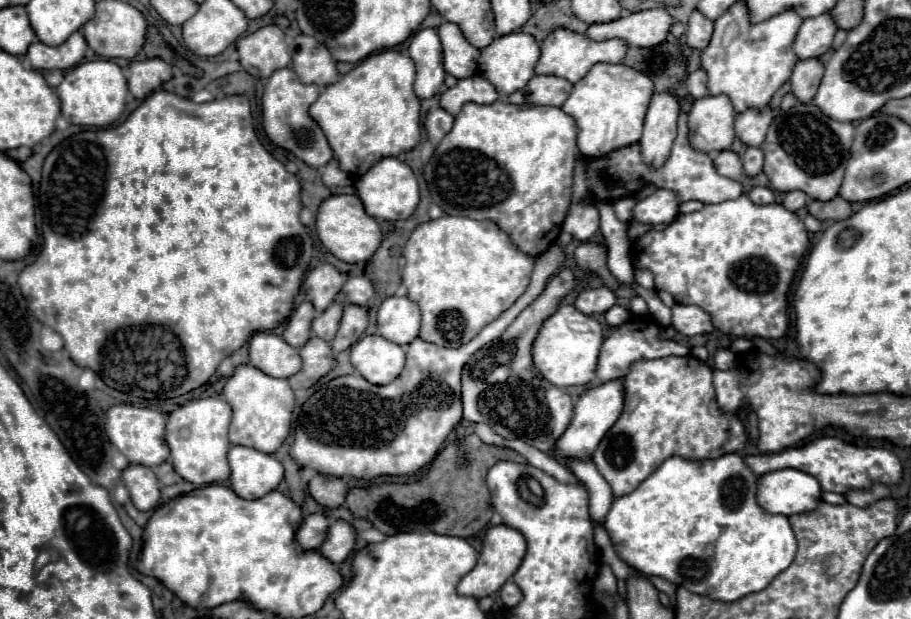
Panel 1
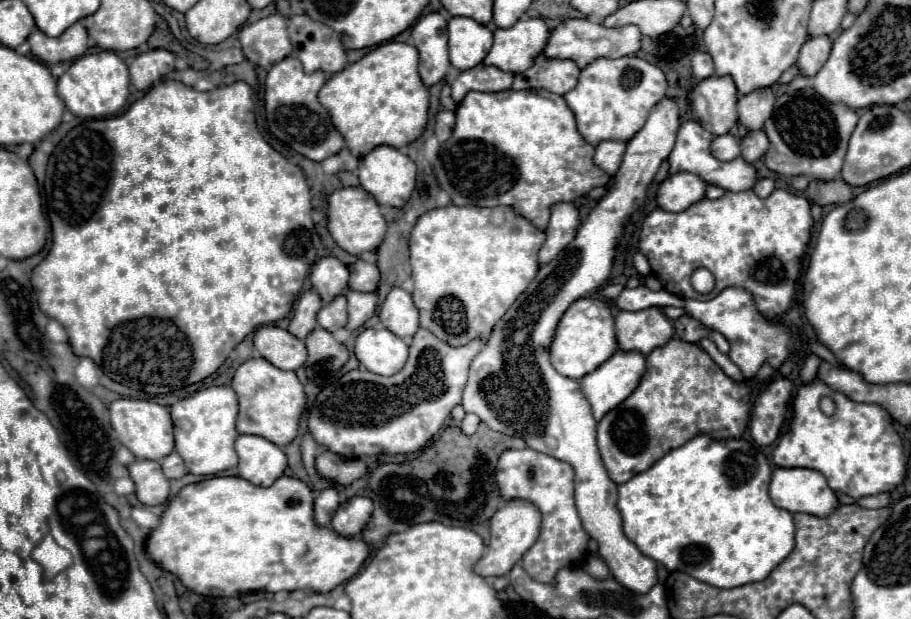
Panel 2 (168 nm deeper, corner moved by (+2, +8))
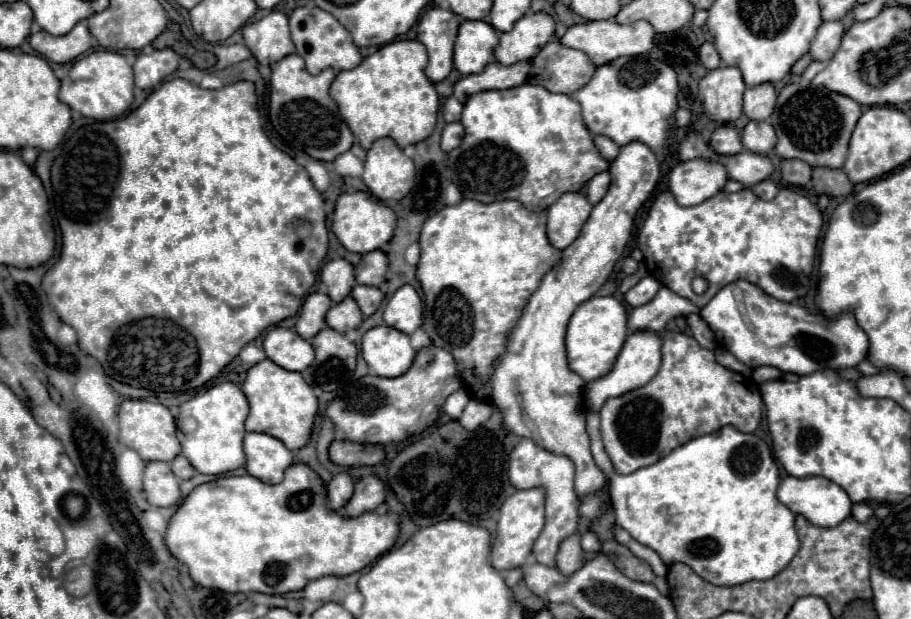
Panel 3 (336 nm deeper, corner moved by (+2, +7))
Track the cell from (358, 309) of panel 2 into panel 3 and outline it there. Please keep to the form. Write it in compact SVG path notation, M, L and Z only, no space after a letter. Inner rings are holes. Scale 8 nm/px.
M356 284L352 288L352 298L358 302L360 310L364 316L370 316L378 310L378 306L382 304L384 300L384 294L380 288L374 288L374 286L362 286L362 284Z

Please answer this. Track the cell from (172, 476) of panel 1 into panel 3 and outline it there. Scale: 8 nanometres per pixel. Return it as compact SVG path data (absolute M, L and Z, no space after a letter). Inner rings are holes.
M176 456L176 460L170 462L170 468L172 472L180 478L180 480L190 480L194 474L196 474L196 468L192 468L192 464L188 462L186 456Z

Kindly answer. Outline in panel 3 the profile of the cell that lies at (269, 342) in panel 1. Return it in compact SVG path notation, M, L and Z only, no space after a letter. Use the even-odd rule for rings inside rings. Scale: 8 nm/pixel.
M274 326L264 338L266 356L278 366L294 372L304 372L314 360L314 348L310 342L300 338L294 330Z

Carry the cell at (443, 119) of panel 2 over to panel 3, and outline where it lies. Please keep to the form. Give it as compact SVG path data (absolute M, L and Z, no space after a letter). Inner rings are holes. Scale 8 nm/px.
M460 122L448 124L444 128L444 132L442 132L442 150L444 152L450 152L452 148L458 148L462 136L464 136L464 126Z

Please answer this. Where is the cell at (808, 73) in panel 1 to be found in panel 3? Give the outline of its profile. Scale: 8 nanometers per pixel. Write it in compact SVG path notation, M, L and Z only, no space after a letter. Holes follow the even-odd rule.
M832 20L832 22L822 22L822 26L818 28L818 34L810 46L810 54L814 60L830 60L836 52L836 48L840 46L844 34L844 26L840 20Z

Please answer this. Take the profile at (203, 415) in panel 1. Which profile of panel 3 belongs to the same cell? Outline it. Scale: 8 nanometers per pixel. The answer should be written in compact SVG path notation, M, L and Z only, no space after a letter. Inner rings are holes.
M222 382L208 390L202 390L192 400L180 406L176 424L182 454L200 474L224 474L244 466L246 454L242 450L242 440L246 434L244 420L248 412L248 398L234 382Z

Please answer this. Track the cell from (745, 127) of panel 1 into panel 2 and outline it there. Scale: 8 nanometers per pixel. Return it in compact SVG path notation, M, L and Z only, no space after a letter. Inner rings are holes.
M758 89L748 95L742 95L738 99L738 121L750 131L762 129L768 115L772 115L774 101L776 97L770 89Z

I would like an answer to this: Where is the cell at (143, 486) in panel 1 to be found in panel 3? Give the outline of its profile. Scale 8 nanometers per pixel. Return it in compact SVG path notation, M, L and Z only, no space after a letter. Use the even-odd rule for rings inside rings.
M168 462L146 464L144 494L154 506L174 506L180 500L180 480L176 480Z

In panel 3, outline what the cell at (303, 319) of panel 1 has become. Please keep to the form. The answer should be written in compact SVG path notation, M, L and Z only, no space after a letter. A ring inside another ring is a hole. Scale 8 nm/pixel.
M322 292L310 294L302 304L302 310L296 322L296 332L304 336L304 340L310 340L312 336L316 336L326 324L324 318L330 306L332 306L332 300L328 300L328 294L322 294Z

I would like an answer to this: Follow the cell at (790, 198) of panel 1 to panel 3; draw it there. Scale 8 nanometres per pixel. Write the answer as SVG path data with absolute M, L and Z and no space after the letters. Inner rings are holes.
M780 160L782 180L792 186L804 186L812 178L812 168L804 160Z

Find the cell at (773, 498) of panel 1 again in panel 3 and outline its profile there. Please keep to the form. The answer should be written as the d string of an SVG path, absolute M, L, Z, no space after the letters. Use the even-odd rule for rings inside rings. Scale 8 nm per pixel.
M786 476L778 486L778 500L788 510L792 510L794 514L802 514L806 520L810 520L820 528L832 528L840 524L840 520L846 520L852 512L852 500L848 498L848 494L838 484L822 476L810 476L810 478Z

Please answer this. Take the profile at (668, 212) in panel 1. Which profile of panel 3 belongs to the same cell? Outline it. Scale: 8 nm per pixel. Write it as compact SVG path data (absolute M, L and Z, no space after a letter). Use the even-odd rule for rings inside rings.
M688 160L672 168L668 188L680 206L694 206L716 196L726 182L728 174L720 162Z

